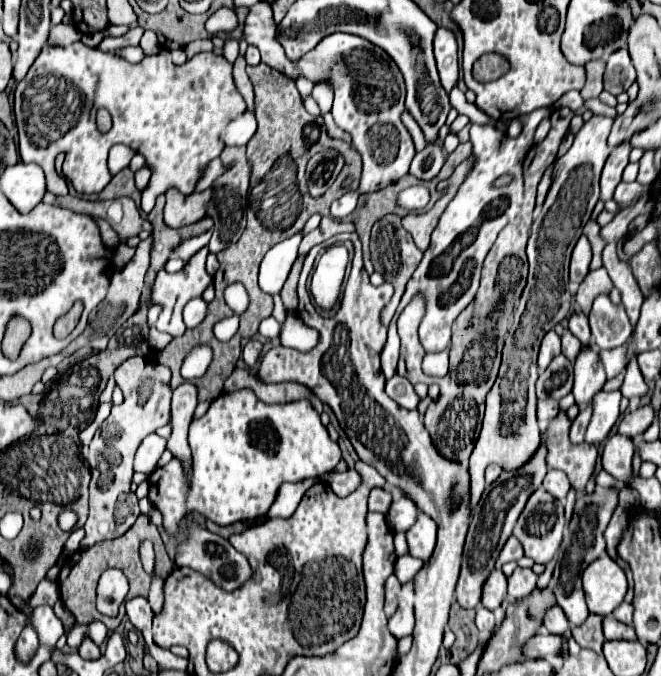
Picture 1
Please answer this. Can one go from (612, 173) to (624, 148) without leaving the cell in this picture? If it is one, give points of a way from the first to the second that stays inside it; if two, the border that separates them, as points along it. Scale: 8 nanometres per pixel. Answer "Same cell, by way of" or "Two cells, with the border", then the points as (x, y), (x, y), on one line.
Same cell, by way of (615, 161)

